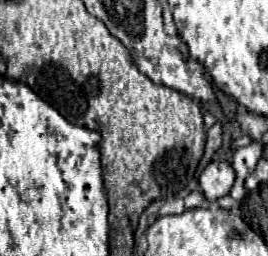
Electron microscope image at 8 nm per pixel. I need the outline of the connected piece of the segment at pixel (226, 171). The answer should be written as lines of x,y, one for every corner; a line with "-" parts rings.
213,161
203,169
203,173
199,177
199,187
203,191
205,201
213,203
219,197
229,193
229,189
233,187
233,181
235,181
233,167
223,161

